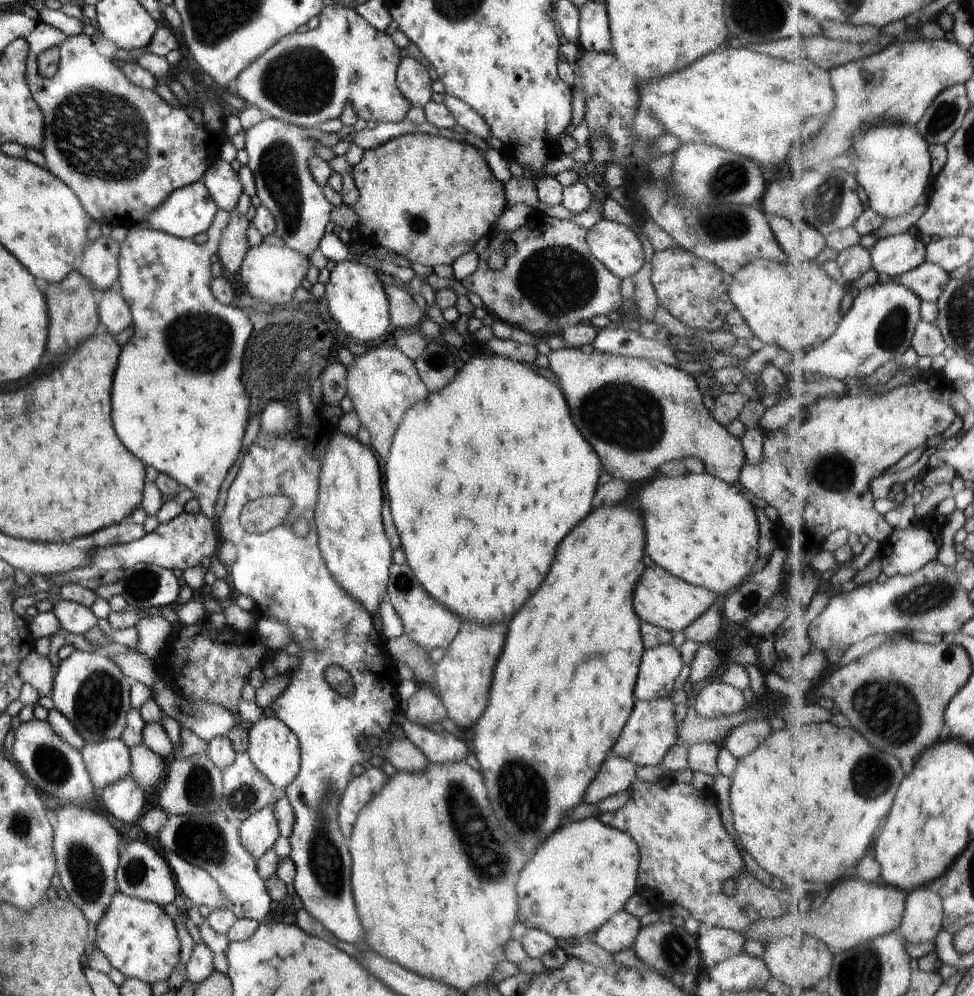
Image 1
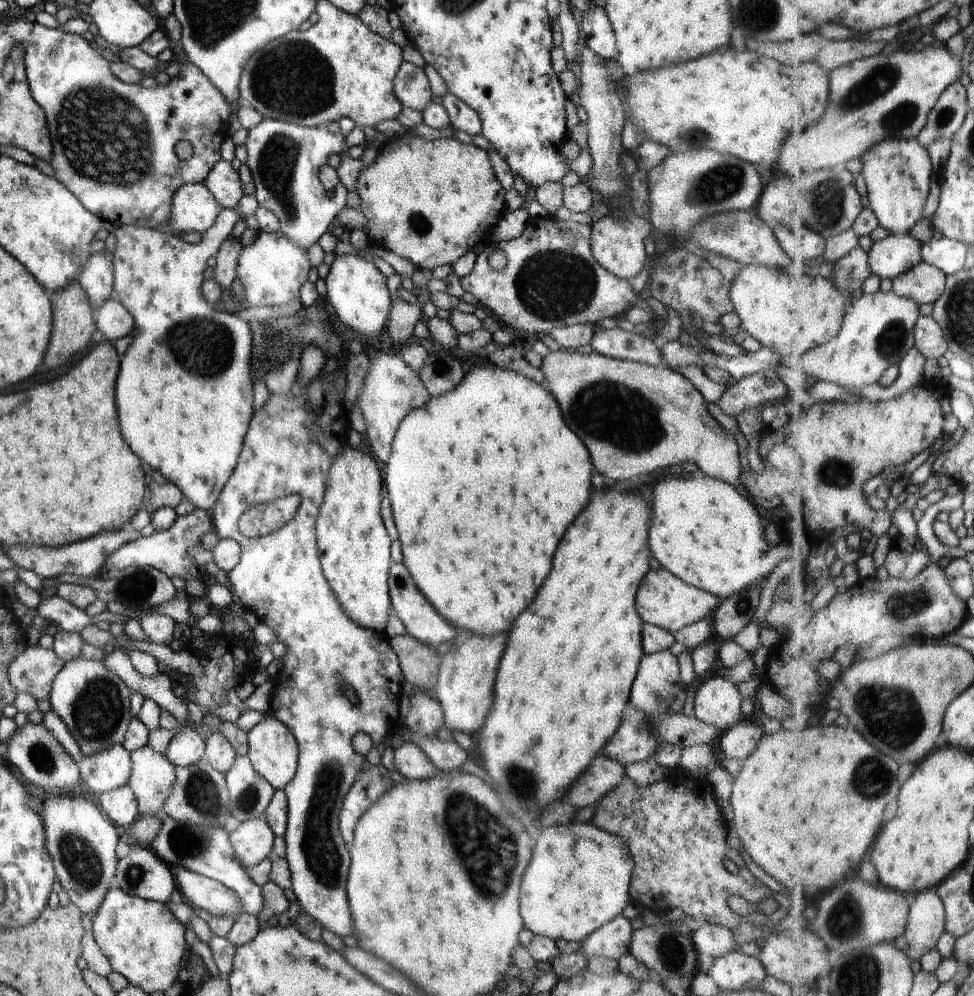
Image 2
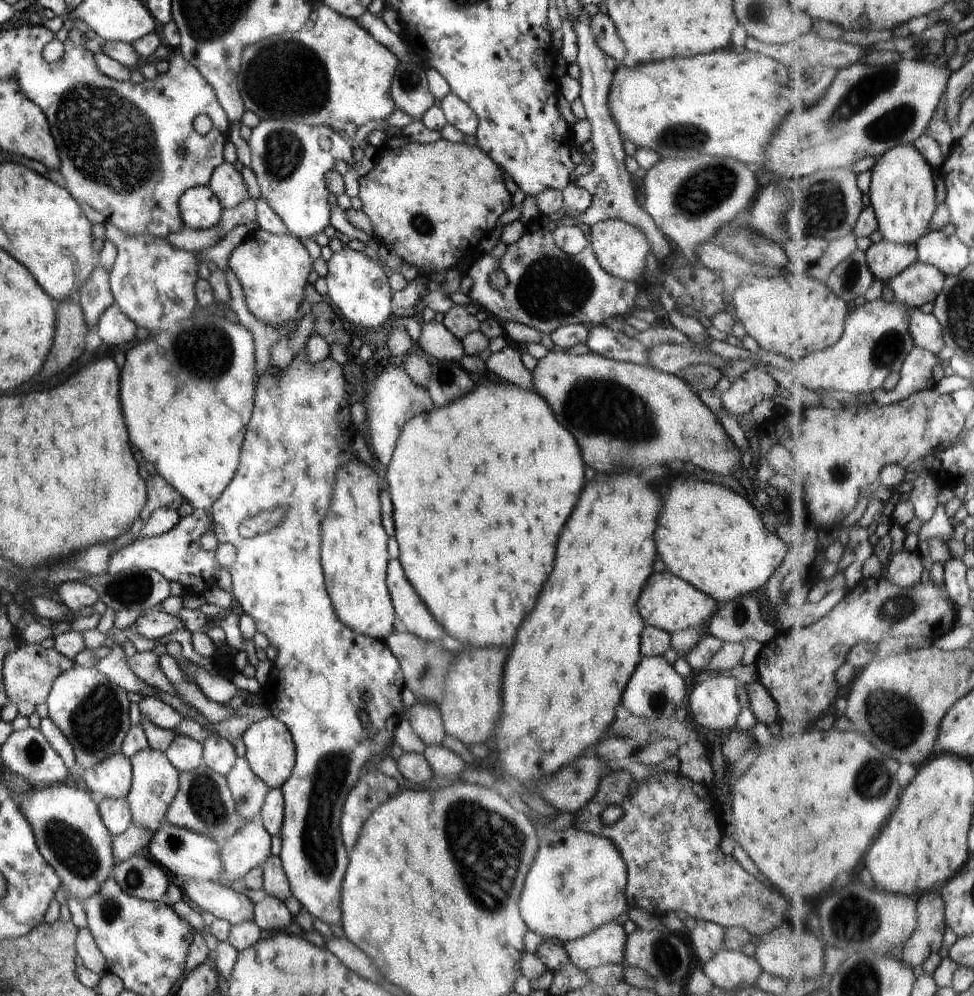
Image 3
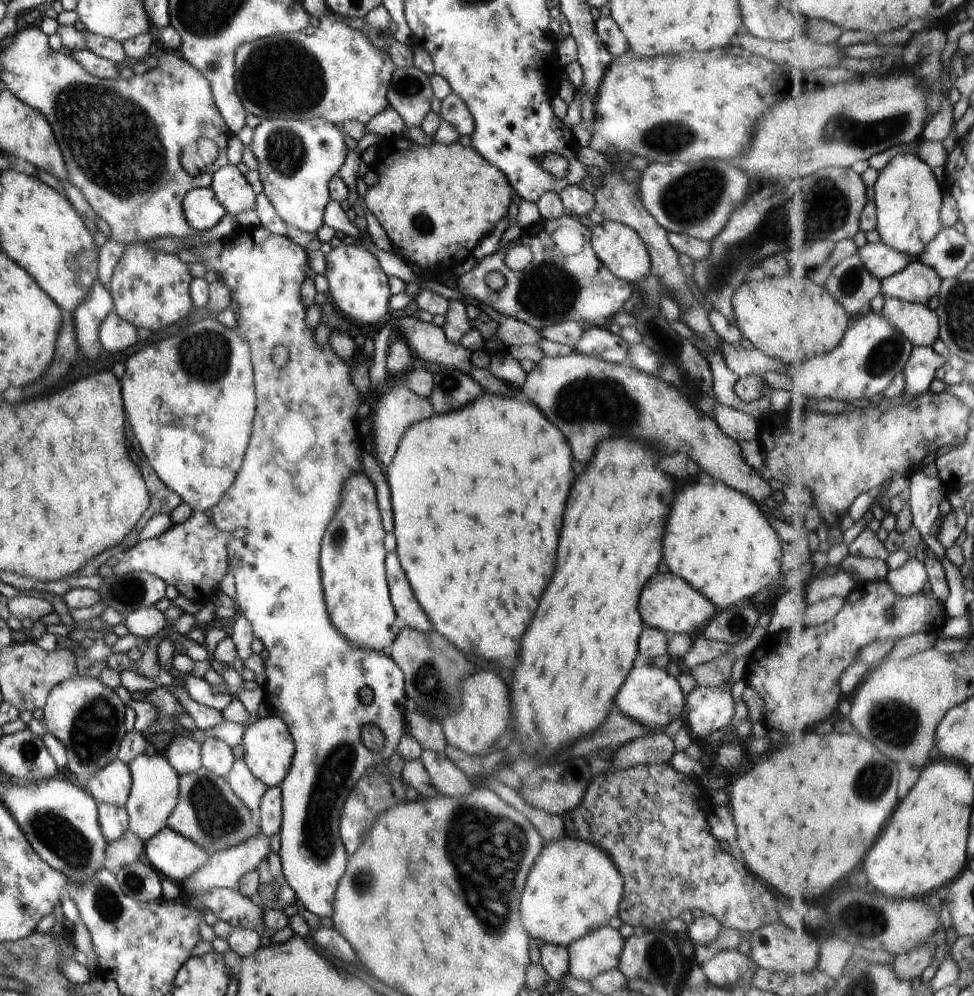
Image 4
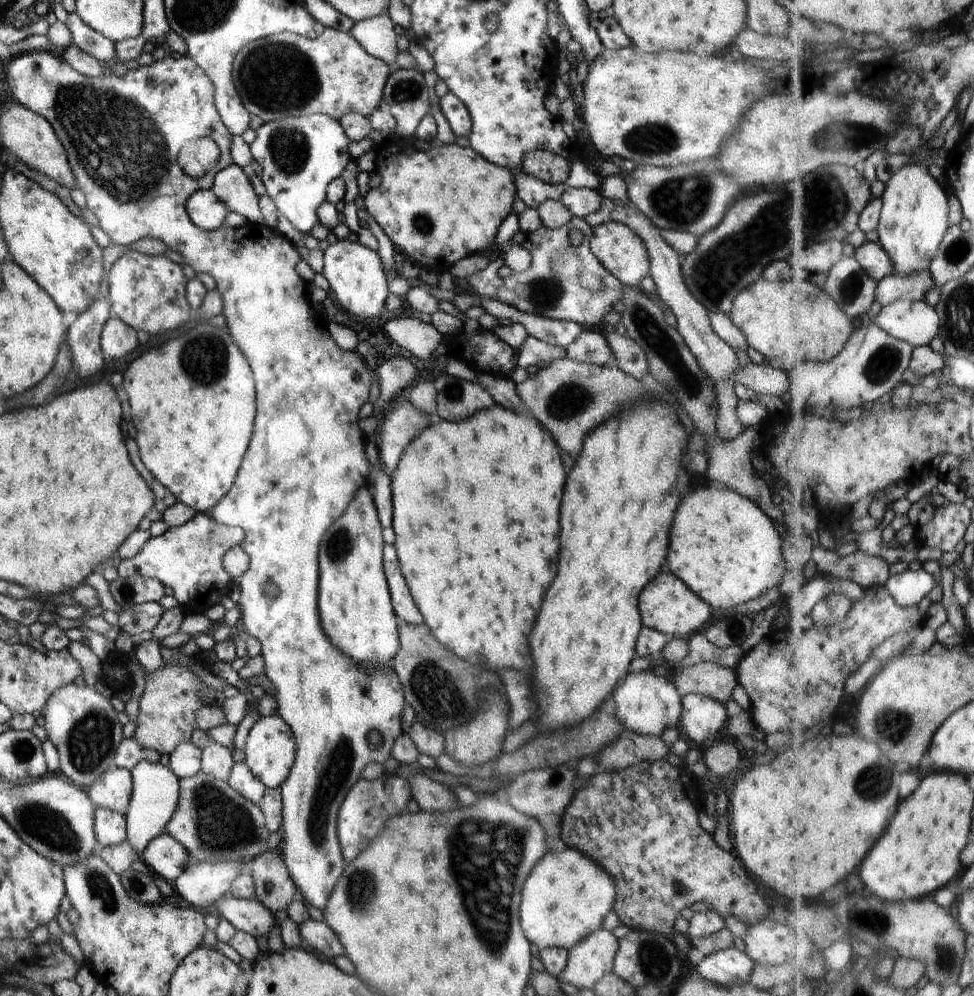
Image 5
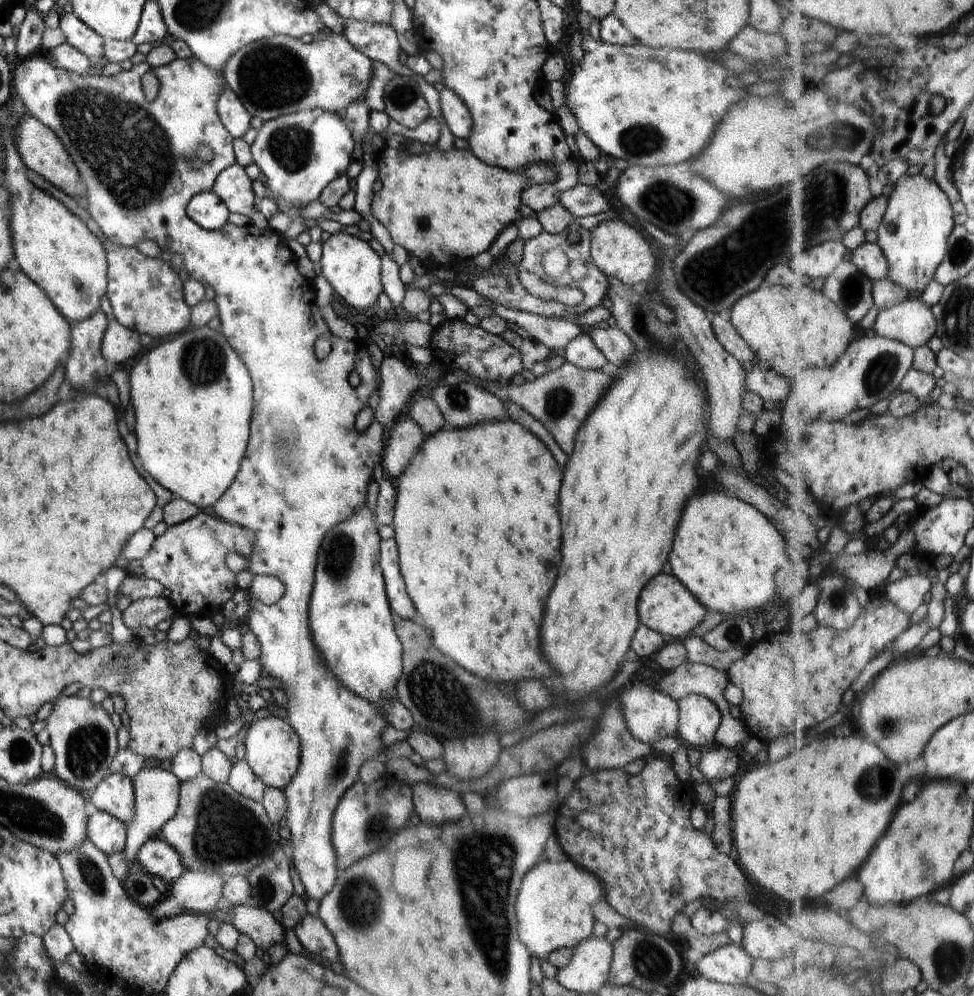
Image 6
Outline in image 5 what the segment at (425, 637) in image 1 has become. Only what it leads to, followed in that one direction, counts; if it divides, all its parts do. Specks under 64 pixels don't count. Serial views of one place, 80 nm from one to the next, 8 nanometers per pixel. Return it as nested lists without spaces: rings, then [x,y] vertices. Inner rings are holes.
[[[387,543],[383,550],[383,569],[389,585],[392,608],[398,619],[404,623],[421,625],[422,616],[420,616],[416,604],[412,602],[412,595],[406,590],[406,582],[402,578],[396,550],[394,550],[394,546]]]

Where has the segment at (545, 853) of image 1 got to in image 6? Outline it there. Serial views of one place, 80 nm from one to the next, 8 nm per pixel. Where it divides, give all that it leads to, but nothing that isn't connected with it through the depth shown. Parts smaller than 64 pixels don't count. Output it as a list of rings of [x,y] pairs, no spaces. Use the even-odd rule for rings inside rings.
[[[568,858],[564,862],[536,863],[536,866],[524,876],[522,886],[518,890],[518,900],[516,900],[518,936],[531,958],[536,957],[542,962],[547,960],[551,952],[561,948],[575,949],[581,942],[590,939],[596,922],[591,909],[592,904],[598,902],[602,894],[605,898],[601,882],[597,877],[593,873],[576,866]]]

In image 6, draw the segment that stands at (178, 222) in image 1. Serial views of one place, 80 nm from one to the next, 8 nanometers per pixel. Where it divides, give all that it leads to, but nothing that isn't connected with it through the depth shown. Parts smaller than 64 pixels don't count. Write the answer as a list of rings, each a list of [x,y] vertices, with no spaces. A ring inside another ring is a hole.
[[[212,191],[198,193],[187,204],[187,215],[209,231],[227,226],[230,213],[228,207]]]

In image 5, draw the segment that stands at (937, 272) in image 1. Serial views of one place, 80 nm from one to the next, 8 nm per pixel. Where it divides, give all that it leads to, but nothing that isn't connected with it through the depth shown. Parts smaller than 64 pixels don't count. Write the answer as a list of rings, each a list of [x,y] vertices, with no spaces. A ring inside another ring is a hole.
[[[923,271],[911,277],[890,275],[879,282],[877,301],[883,307],[903,300],[925,301],[926,292],[934,285],[937,284],[931,271]]]

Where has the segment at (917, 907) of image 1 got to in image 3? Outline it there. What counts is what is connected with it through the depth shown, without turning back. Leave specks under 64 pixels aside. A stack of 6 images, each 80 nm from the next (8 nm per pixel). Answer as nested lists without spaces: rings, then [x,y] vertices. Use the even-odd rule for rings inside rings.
[[[941,890],[926,893],[919,898],[921,927],[903,949],[901,960],[911,969],[924,966],[935,953],[944,951],[947,923],[947,904]]]

